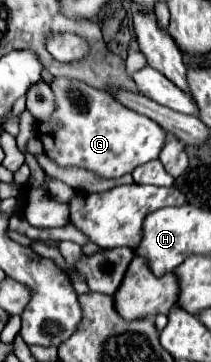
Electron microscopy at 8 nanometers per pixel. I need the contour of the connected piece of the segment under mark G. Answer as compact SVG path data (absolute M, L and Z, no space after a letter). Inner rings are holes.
M57 77L51 81L51 89L57 97L57 113L53 113L49 125L39 125L37 133L45 153L57 161L57 165L73 165L93 171L103 179L117 179L159 157L167 133L153 119L123 107L109 93L89 87L83 81Z

